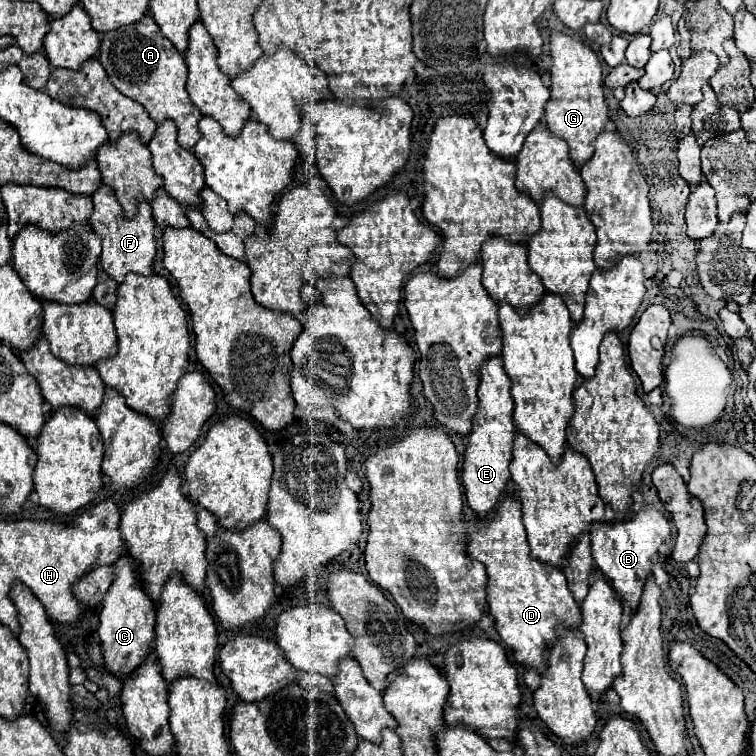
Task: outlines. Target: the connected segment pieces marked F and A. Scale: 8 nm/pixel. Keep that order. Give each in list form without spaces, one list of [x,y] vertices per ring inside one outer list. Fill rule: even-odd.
[[[100,185],[96,195],[92,197],[92,201],[94,201],[94,211],[90,215],[90,223],[92,223],[92,229],[96,231],[96,235],[102,239],[100,261],[102,261],[102,267],[104,267],[106,275],[110,279],[114,279],[116,283],[122,283],[128,273],[154,275],[152,261],[154,261],[154,255],[156,255],[156,239],[154,239],[156,223],[154,223],[154,217],[152,217],[150,203],[142,201],[140,207],[138,207],[136,217],[126,219],[122,215],[120,203],[112,195],[112,191],[108,191],[106,185]]]
[[[144,15],[140,23],[126,25],[102,35],[98,59],[104,65],[110,83],[122,95],[144,105],[144,109],[156,123],[164,123],[166,119],[172,119],[176,123],[180,147],[190,151],[198,143],[198,121],[202,119],[202,113],[194,107],[186,93],[188,69],[184,63],[184,55],[180,55],[174,45],[160,33],[152,15]]]

